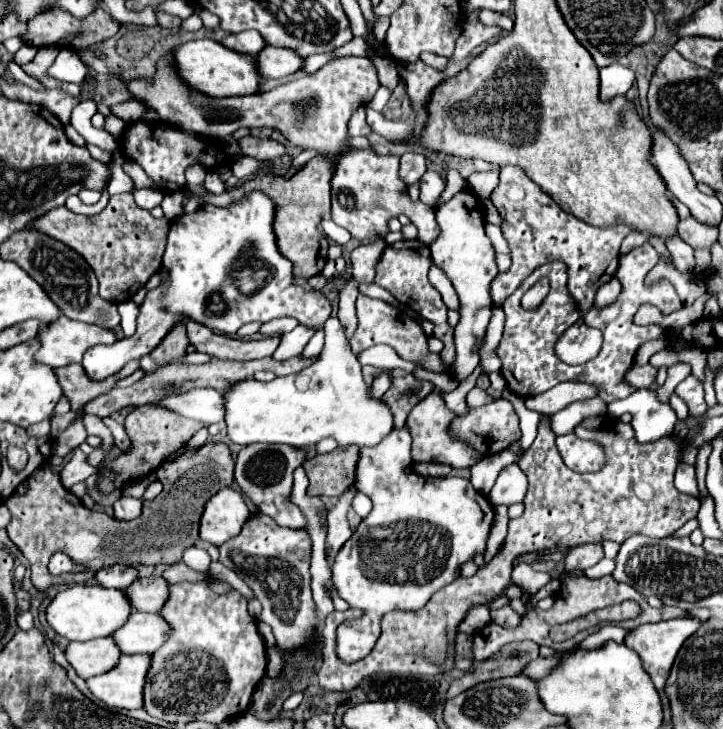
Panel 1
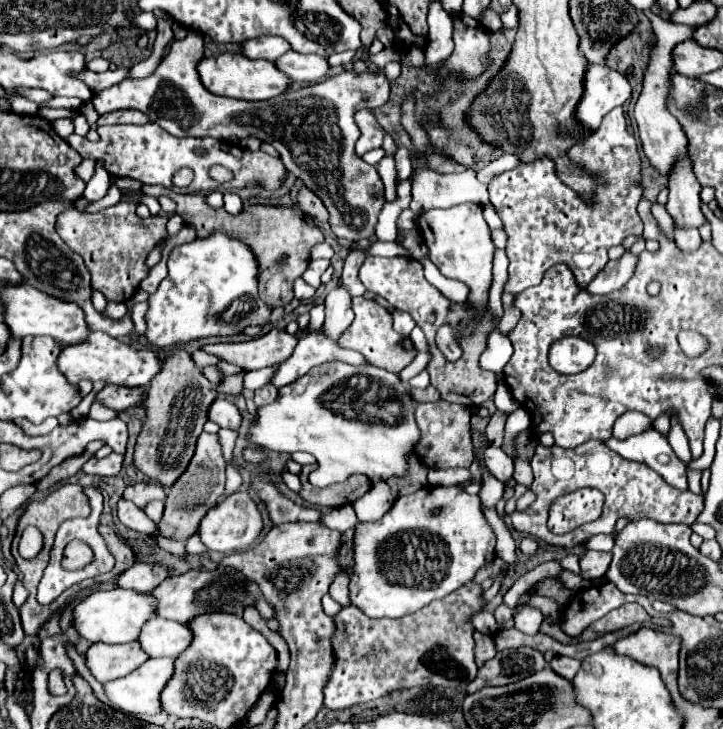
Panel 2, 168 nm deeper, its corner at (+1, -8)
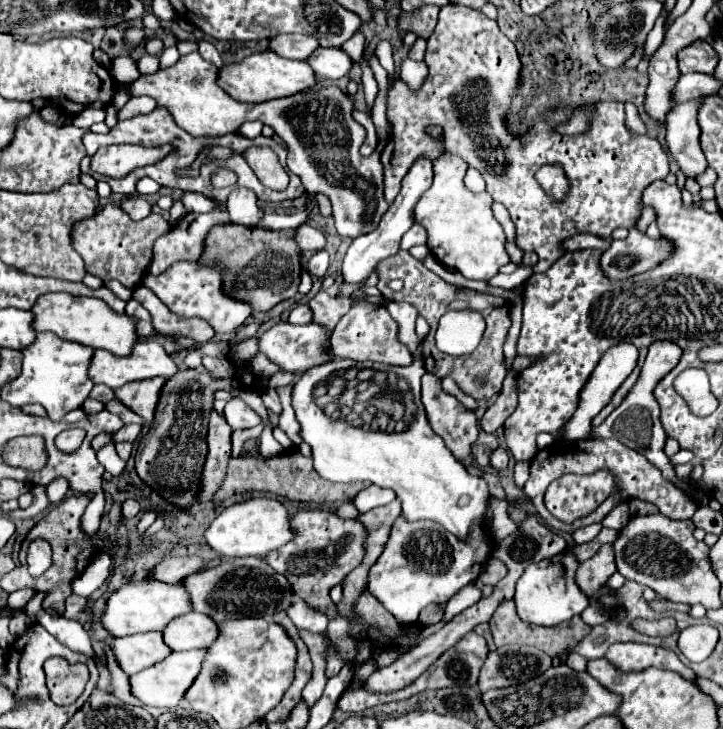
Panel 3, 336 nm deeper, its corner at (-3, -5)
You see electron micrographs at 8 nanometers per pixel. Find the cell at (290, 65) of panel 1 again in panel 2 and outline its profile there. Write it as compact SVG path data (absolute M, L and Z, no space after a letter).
M287 51L285 55L281 55L275 61L277 69L283 71L291 81L299 81L299 83L315 83L321 81L327 71L327 59L319 57L319 55L299 55L295 51Z

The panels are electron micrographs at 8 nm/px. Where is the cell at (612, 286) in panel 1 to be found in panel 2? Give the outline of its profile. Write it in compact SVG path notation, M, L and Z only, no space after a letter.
M629 251L619 261L609 261L607 269L603 269L603 273L599 273L599 277L595 277L591 285L587 285L587 291L591 295L609 295L613 291L619 291L631 279L635 271L635 263L637 263L637 255Z

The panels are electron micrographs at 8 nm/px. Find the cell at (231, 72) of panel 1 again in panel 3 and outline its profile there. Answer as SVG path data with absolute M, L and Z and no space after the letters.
M271 50L251 54L249 58L241 60L239 64L225 66L219 72L219 86L231 98L235 98L239 102L249 102L249 104L259 104L259 102L267 102L267 100L275 100L275 98L293 96L297 92L311 90L315 84L317 84L317 76L315 76L313 68L305 60L281 58Z

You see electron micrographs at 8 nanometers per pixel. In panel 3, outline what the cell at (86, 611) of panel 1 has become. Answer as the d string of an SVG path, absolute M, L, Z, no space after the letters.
M139 580L139 582L127 582L119 590L113 592L113 596L107 602L105 614L103 614L103 626L107 632L111 632L115 638L137 634L137 632L151 632L151 630L163 630L173 618L191 612L191 598L185 590L185 586L179 584L165 584L159 580Z

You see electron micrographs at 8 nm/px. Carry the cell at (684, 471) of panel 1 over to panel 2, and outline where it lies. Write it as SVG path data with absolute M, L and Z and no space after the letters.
M655 427L645 429L643 433L631 435L629 439L609 438L605 443L613 451L617 451L621 457L629 461L639 461L655 469L669 485L673 485L679 491L687 489L687 473L685 463L673 453L673 449L667 443L667 437L659 433Z

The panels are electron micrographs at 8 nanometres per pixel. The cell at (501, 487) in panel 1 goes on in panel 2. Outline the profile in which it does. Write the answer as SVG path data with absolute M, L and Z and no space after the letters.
M489 445L483 453L483 461L485 467L501 481L507 483L513 477L513 459L501 449L501 447L493 447Z

